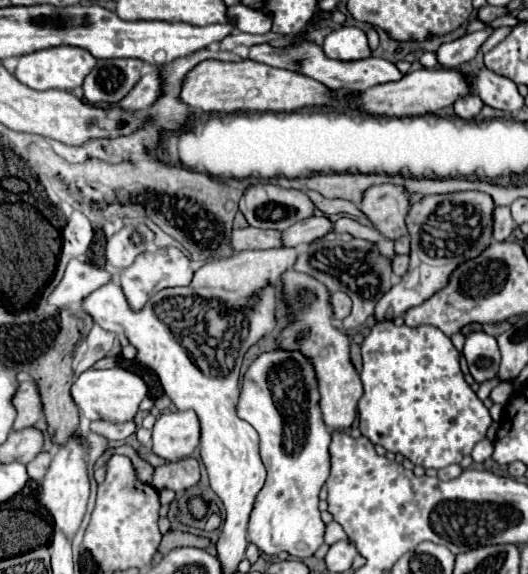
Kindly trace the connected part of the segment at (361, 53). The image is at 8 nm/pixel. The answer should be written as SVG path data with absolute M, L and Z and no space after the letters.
M343 26L339 30L333 30L325 42L323 50L329 58L337 60L363 60L371 56L371 48L367 44L367 36L361 28L349 28Z

